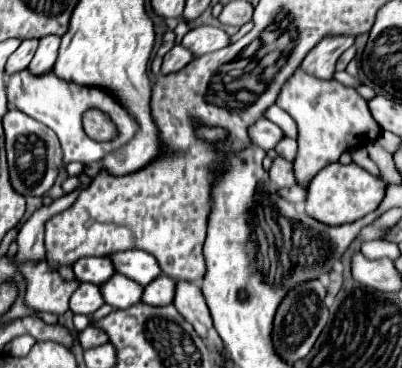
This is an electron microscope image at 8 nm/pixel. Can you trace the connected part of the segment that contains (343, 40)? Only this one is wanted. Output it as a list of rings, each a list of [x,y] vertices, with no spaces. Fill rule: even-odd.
[[[326,35],[304,59],[302,69],[320,79],[332,79],[338,57],[352,47],[356,41],[354,35]]]

